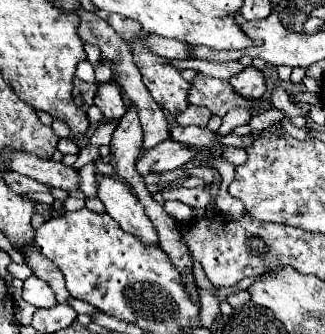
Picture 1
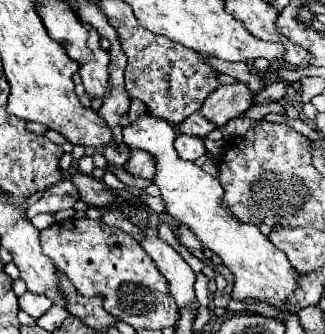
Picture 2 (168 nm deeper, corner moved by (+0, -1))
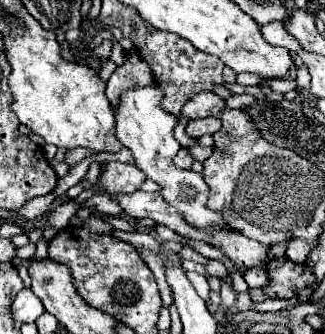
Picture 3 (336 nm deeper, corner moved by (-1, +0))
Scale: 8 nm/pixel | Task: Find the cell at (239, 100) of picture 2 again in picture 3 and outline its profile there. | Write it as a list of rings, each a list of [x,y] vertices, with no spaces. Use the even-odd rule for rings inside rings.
[[[212,91],[206,93],[198,93],[194,95],[184,107],[182,107],[182,117],[178,119],[178,123],[186,125],[186,121],[190,119],[204,119],[204,117],[218,117],[220,109],[224,109],[224,101],[222,97],[218,97]]]

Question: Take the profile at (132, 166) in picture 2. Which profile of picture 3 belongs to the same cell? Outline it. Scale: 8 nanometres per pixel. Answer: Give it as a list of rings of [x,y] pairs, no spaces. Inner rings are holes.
[[[106,163],[102,165],[102,173],[98,177],[98,187],[106,193],[134,193],[142,183],[146,175],[128,163]]]

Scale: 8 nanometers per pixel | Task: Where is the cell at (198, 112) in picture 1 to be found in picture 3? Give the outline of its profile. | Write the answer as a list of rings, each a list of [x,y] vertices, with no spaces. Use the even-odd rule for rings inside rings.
[[[206,117],[206,119],[194,119],[188,121],[186,125],[186,133],[190,137],[202,137],[202,135],[214,135],[216,131],[220,131],[220,119],[218,117]]]

